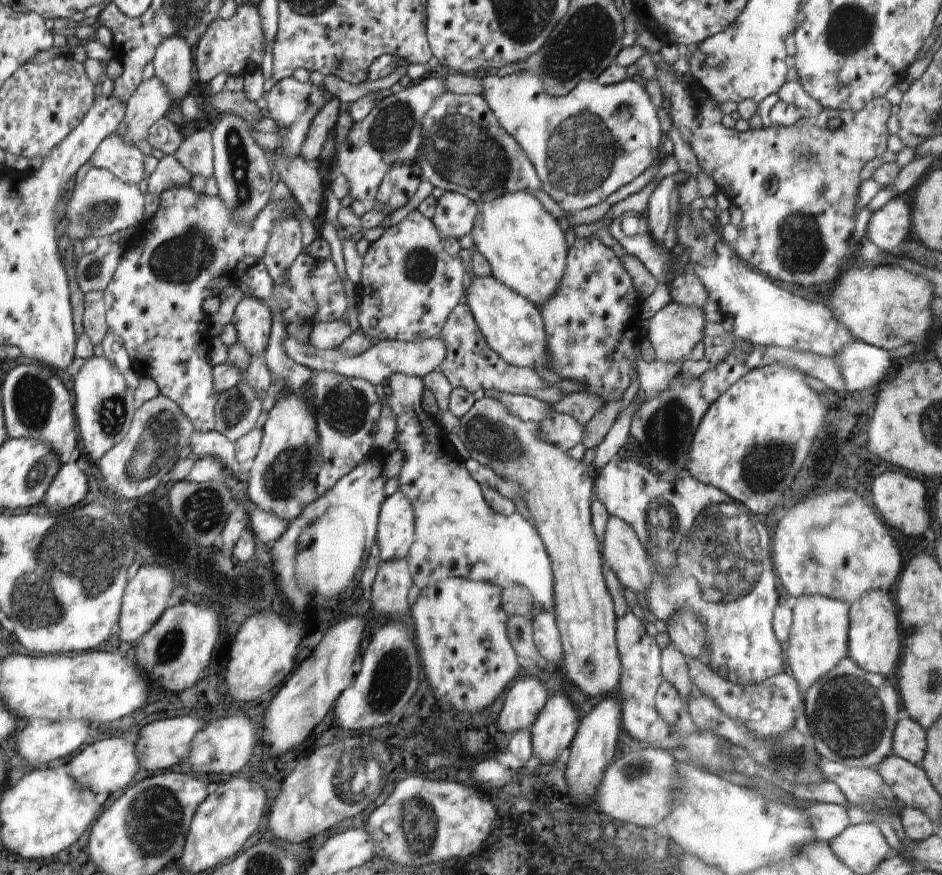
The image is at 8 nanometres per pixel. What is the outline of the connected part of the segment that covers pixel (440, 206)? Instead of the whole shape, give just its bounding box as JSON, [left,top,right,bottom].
[431,191,478,241]

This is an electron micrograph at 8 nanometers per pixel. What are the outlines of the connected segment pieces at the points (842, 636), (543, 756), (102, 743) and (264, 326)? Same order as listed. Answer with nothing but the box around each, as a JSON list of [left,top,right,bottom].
[[788,595,850,708],[530,692,579,771],[66,736,138,796],[233,296,272,358]]

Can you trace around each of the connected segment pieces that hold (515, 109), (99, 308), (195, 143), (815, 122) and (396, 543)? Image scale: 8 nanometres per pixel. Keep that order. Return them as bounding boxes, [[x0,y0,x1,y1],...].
[[481,72,665,214],[84,291,109,346],[174,129,213,180],[654,68,892,287],[376,491,414,562]]

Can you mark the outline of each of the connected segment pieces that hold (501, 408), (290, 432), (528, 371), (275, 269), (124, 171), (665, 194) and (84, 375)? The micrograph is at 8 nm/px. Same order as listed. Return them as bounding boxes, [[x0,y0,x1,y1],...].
[[458,395,621,700],[245,392,318,521],[438,302,564,406],[261,216,305,286],[90,135,144,184],[647,175,680,246],[71,355,137,462]]

